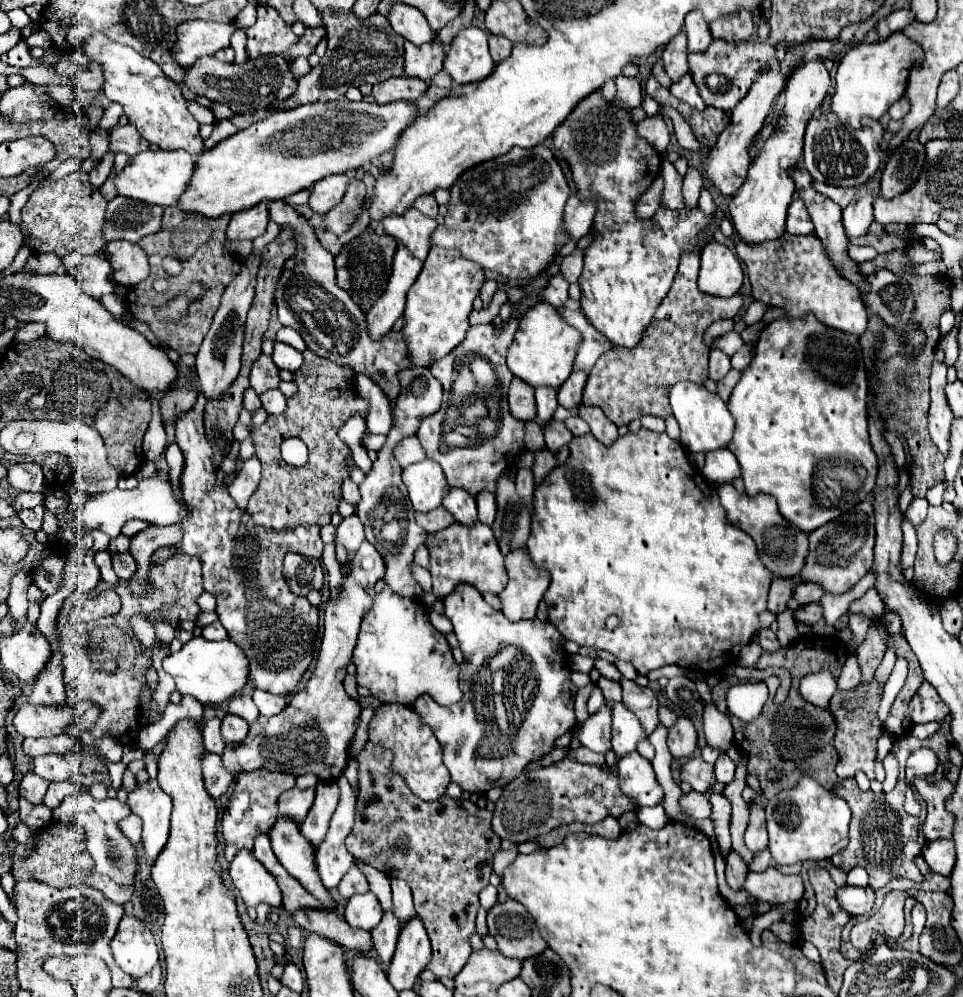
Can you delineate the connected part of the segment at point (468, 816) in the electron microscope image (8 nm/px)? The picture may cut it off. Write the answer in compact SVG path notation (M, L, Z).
M366 743L366 747L360 751L360 755L356 757L360 767L358 767L358 781L360 781L360 789L358 789L358 805L356 805L356 823L350 831L350 835L346 837L346 847L348 847L348 853L356 859L356 861L364 861L366 865L372 865L384 873L388 873L390 877L396 877L396 879L404 879L410 889L412 889L412 895L414 895L414 907L416 907L416 913L420 917L420 921L424 921L424 927L426 927L426 933L428 933L428 939L430 939L430 945L432 945L432 959L428 963L428 969L438 977L454 977L462 967L464 963L468 961L470 953L472 953L472 947L470 947L470 937L474 935L476 927L474 927L474 921L476 921L476 913L478 913L478 893L488 887L488 877L492 873L492 857L494 853L500 849L500 837L492 831L492 811L488 809L480 809L476 803L472 803L470 799L450 799L450 797L440 797L440 801L420 801L418 795L414 795L404 777L400 777L400 773L396 773L392 769L392 751L390 749L384 749L376 743Z

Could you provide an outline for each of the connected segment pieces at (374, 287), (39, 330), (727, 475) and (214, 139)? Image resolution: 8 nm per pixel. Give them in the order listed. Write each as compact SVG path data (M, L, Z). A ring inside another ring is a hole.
M364 231L362 235L354 237L350 243L344 245L340 255L336 257L336 279L338 285L350 293L356 305L368 311L376 299L384 293L388 277L392 273L392 257L396 251L396 241L390 235L378 235Z
M29 322L21 327L14 337L15 343L29 342L46 334L46 327L43 323Z
M716 449L706 455L706 465L702 469L702 475L706 477L708 483L720 487L740 477L740 465L728 449Z
M220 119L220 121L216 121L216 123L214 123L214 131L212 131L212 135L204 141L206 149L212 149L218 141L222 141L222 139L234 135L236 131L238 131L238 129L236 129L228 119Z

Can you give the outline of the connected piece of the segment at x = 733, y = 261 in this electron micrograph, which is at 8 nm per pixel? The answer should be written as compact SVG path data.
M716 241L706 243L700 255L700 293L714 297L732 297L742 287L742 279L744 273L740 259L726 245L720 245Z

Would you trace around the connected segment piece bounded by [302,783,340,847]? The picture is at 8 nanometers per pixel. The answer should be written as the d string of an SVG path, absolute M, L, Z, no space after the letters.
M336 783L316 785L314 805L302 823L302 833L308 837L308 841L314 847L318 847L324 841L324 835L328 831L328 823L338 805L338 799L340 799L340 789Z

